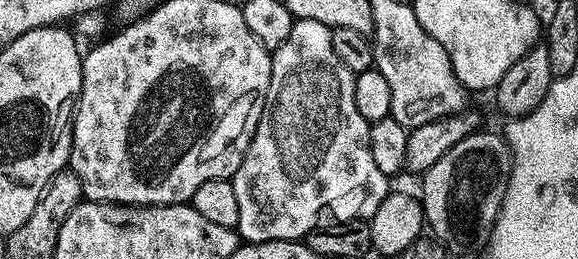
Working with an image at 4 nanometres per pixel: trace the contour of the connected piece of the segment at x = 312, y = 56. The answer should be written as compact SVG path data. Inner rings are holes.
M299 19L293 24L293 28L279 47L272 52L273 72L269 88L265 94L265 108L261 114L259 125L255 129L253 139L249 147L240 156L237 164L237 172L232 177L235 197L239 200L239 221L236 230L240 238L245 243L270 243L276 239L288 239L290 241L304 240L310 231L316 231L322 222L321 214L329 210L333 217L341 221L359 219L368 221L372 219L375 209L390 194L390 180L375 165L375 160L371 157L371 145L369 144L369 123L363 117L359 117L359 109L355 109L355 89L353 88L354 72L345 68L343 61L335 54L335 49L331 49L331 28L328 22L319 19Z

